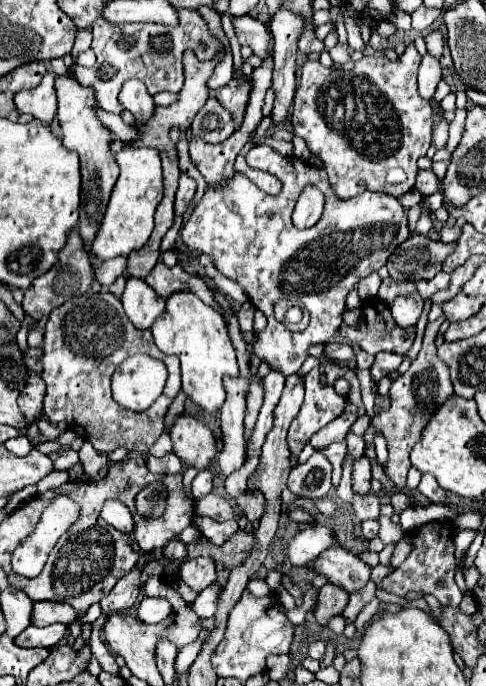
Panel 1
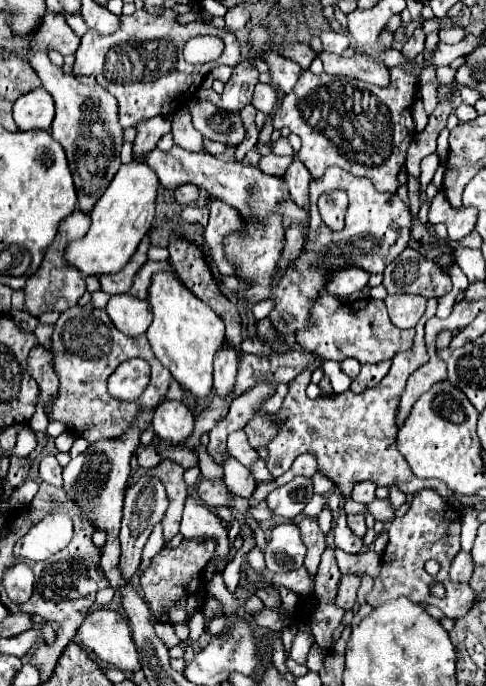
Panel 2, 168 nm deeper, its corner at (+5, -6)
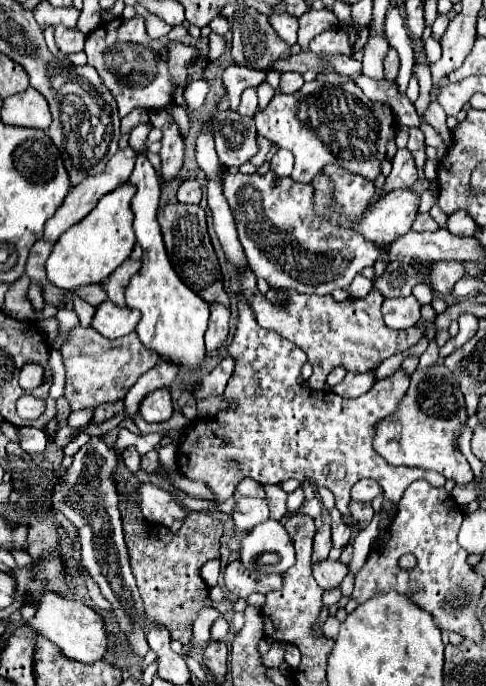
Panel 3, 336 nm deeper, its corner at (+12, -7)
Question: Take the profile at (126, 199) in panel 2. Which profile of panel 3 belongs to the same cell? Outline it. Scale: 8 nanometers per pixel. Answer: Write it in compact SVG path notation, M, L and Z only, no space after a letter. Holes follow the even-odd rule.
M130 182L120 184L104 198L98 200L94 210L66 230L60 240L54 244L52 254L46 260L46 274L52 284L64 290L76 290L86 284L98 284L108 278L132 252L136 238L134 238L134 212L132 212L132 196L136 194L136 186Z

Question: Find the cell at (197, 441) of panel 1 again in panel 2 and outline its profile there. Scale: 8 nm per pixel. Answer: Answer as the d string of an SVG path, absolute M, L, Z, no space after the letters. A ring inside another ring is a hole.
M165 399L153 415L153 431L167 443L183 443L193 431L193 413L181 401Z

